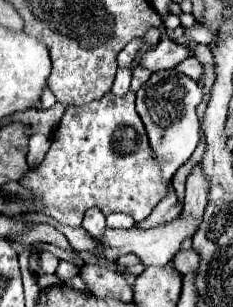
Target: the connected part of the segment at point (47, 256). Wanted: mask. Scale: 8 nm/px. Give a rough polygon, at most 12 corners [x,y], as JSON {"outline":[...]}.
{"outline":[[50,252],[40,254],[40,268],[54,272],[58,258]]}

